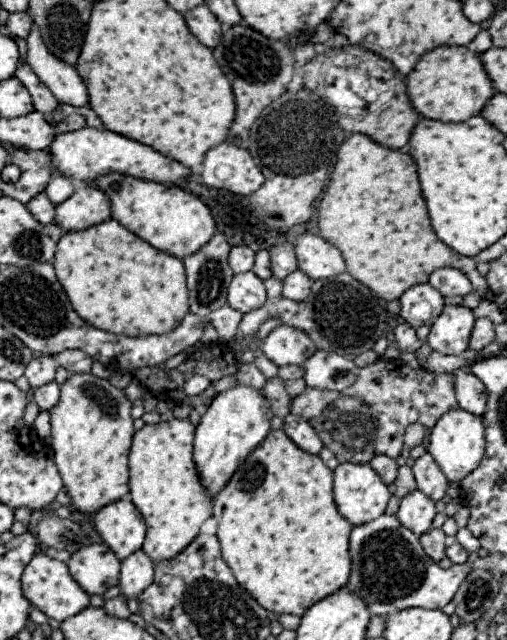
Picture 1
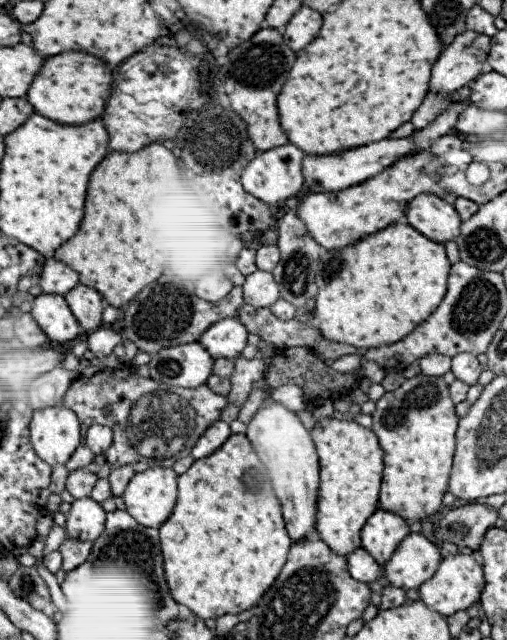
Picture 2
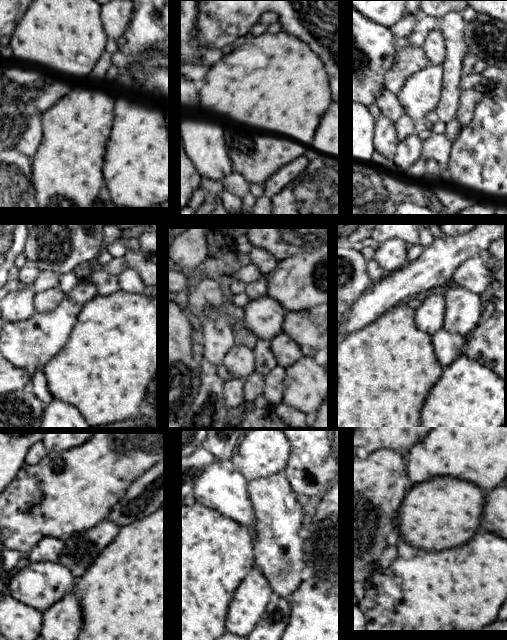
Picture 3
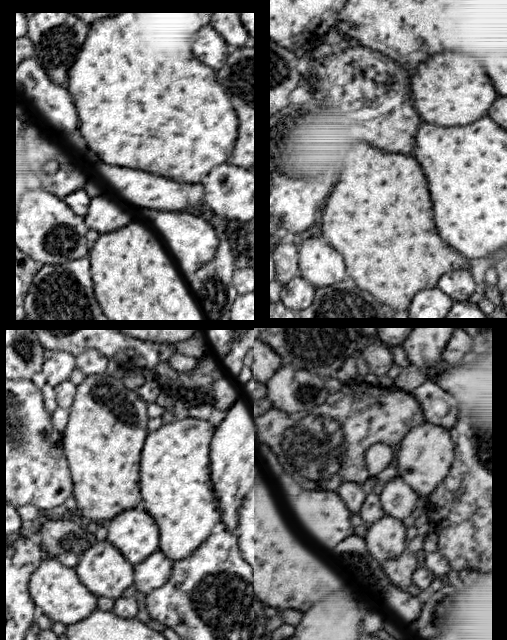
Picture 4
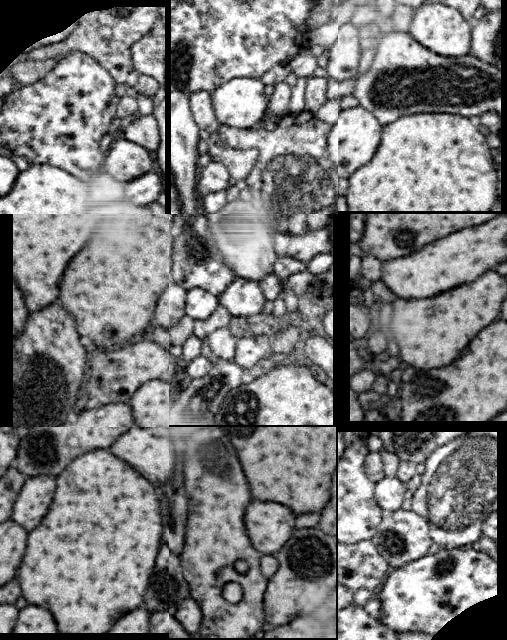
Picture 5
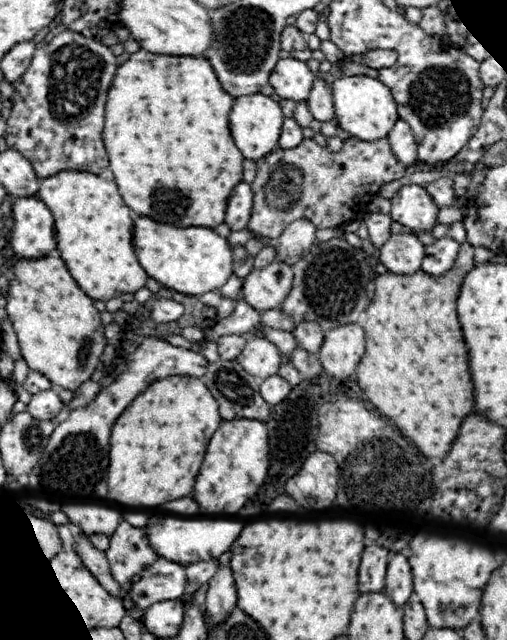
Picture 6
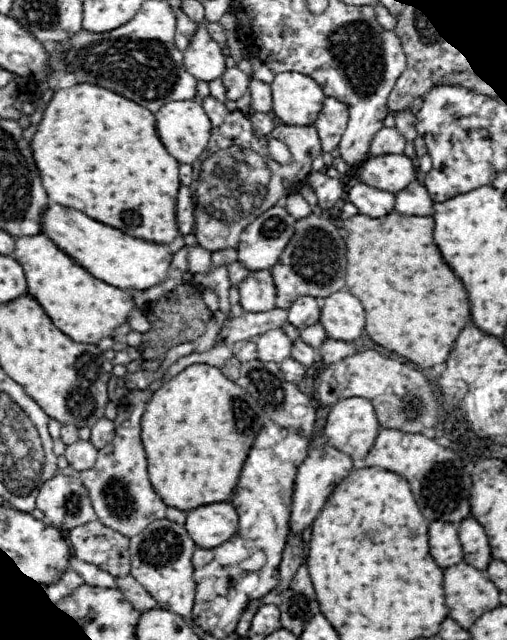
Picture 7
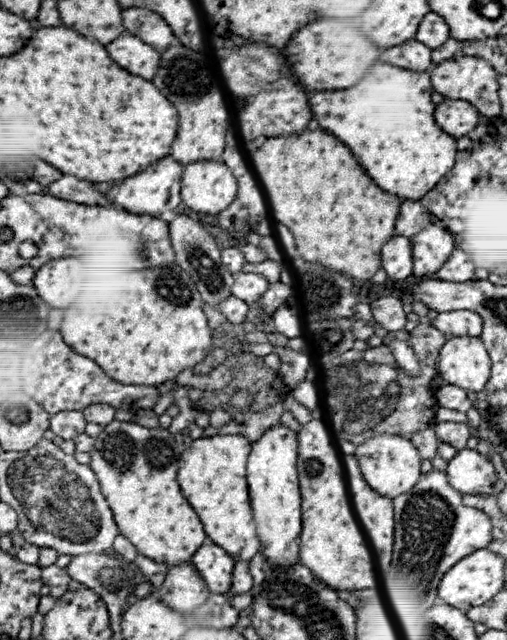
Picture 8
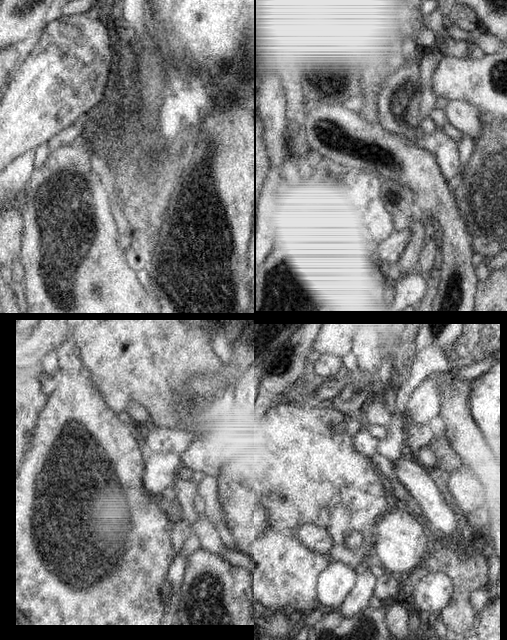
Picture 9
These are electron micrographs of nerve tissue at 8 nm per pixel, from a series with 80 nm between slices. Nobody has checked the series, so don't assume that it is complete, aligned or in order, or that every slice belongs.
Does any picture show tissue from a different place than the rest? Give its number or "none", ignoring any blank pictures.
9

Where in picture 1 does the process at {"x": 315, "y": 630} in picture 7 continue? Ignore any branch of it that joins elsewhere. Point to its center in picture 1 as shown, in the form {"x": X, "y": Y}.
{"x": 63, "y": 81}

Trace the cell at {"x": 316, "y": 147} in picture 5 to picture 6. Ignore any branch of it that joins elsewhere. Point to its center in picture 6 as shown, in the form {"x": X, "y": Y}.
{"x": 331, "y": 188}

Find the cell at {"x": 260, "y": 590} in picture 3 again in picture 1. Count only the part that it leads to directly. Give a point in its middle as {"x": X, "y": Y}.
{"x": 201, "y": 21}

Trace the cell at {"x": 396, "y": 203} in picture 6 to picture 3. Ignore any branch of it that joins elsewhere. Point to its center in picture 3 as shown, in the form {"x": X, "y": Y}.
{"x": 461, "y": 310}

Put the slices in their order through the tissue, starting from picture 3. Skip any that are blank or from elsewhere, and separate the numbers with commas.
3, 5, 8, 7, 2, 4, 1, 6

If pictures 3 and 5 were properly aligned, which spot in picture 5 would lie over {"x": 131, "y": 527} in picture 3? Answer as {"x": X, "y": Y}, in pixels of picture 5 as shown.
{"x": 158, "y": 530}

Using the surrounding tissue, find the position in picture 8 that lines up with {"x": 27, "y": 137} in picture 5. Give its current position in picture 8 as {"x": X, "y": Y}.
{"x": 482, "y": 151}

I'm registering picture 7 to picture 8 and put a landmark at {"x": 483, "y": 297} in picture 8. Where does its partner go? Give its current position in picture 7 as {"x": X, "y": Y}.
{"x": 368, "y": 110}

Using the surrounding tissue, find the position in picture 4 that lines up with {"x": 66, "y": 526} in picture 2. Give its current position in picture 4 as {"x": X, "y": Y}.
{"x": 408, "y": 547}

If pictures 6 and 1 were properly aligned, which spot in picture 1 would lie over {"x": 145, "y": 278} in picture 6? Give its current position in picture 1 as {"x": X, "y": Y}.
{"x": 191, "y": 425}

